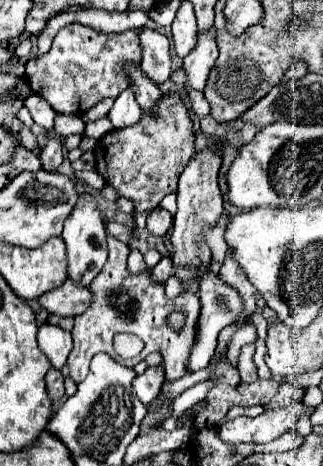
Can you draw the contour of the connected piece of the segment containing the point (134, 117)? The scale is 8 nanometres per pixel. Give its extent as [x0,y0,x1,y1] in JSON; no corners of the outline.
[108,88,142,128]

